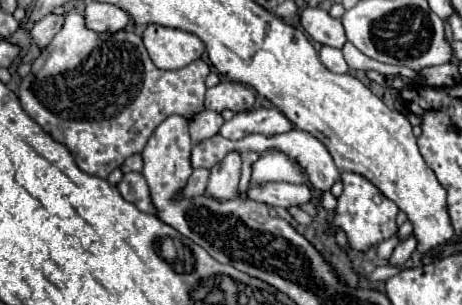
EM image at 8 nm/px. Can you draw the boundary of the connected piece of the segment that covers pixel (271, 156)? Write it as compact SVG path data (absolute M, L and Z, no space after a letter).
M267 151L253 165L251 183L269 183L269 181L287 181L287 183L303 183L307 177L301 173L299 165L289 161L279 151Z

